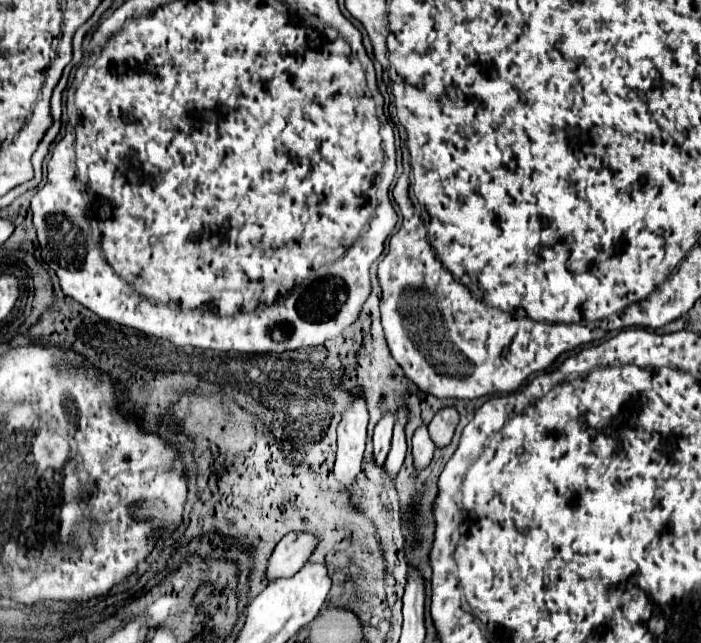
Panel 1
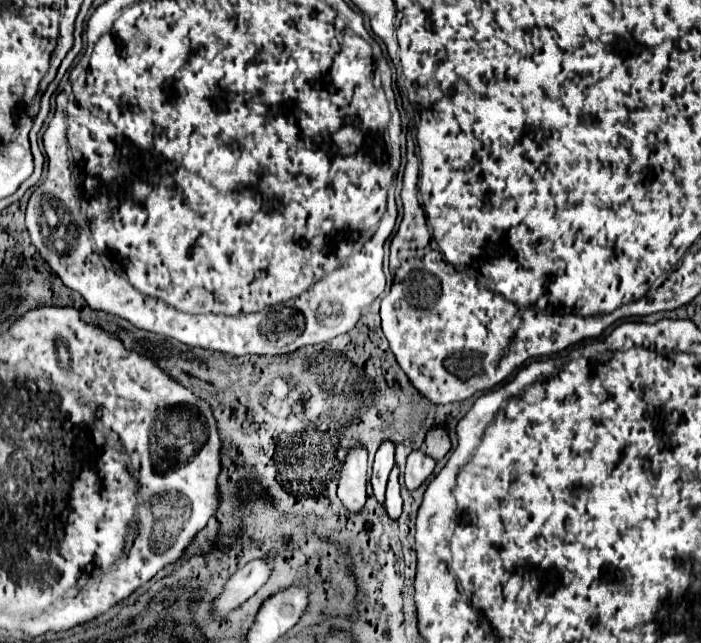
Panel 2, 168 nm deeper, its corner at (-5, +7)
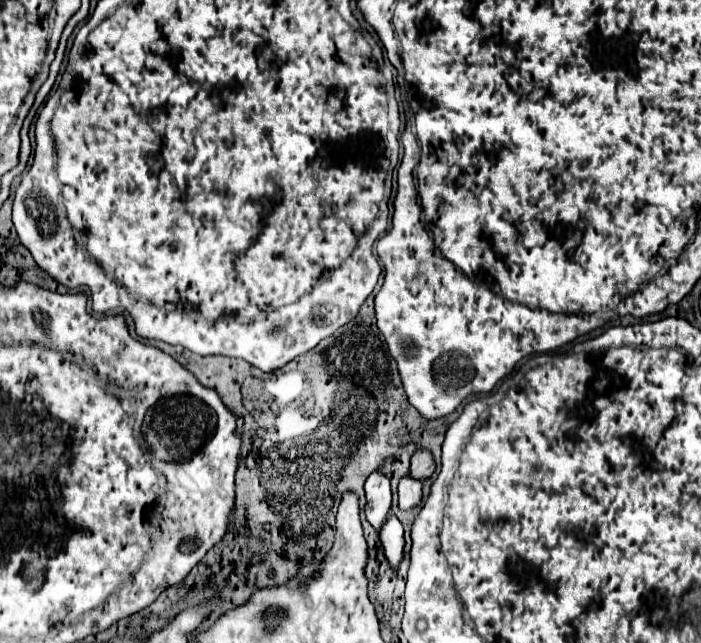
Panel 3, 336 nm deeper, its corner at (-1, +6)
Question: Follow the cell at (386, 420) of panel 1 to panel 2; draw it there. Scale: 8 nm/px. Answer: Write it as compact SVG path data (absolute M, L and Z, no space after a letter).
M384 442L378 452L376 452L376 460L374 460L374 468L372 468L372 494L378 500L378 504L384 502L384 492L386 492L386 482L390 476L390 470L394 468L394 444Z

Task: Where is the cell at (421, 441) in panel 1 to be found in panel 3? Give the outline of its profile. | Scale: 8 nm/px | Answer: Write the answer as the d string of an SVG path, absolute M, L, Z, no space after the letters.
M404 475L398 483L398 505L400 509L412 509L420 503L422 499L422 481L410 477L410 475Z

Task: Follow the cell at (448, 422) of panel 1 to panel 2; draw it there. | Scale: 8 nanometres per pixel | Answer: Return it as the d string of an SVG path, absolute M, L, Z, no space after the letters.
M434 428L434 432L430 432L426 436L424 454L438 462L438 460L442 460L446 456L448 450L450 450L450 438L446 436L446 432L442 432L442 428Z

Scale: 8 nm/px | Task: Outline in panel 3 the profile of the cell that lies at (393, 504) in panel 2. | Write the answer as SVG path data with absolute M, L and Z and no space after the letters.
M390 511L390 517L386 517L386 525L382 525L382 529L380 529L380 541L384 547L386 559L394 571L398 569L398 565L402 561L402 549L404 549L404 537L402 535L404 535L402 523Z

